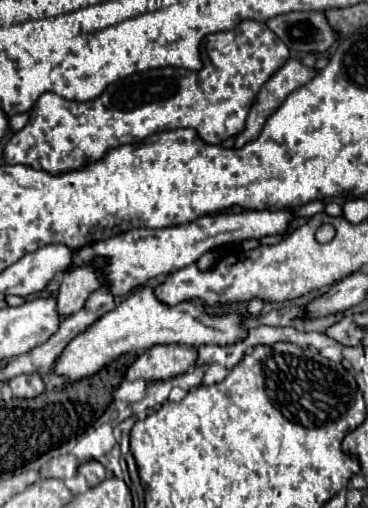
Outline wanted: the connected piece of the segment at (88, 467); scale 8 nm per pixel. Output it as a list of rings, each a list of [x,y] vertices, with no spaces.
[[[96,460],[84,462],[84,464],[78,468],[78,472],[86,478],[88,486],[96,486],[96,484],[100,484],[100,482],[106,478],[106,470],[104,470],[104,466],[102,466],[100,462],[96,462]]]

